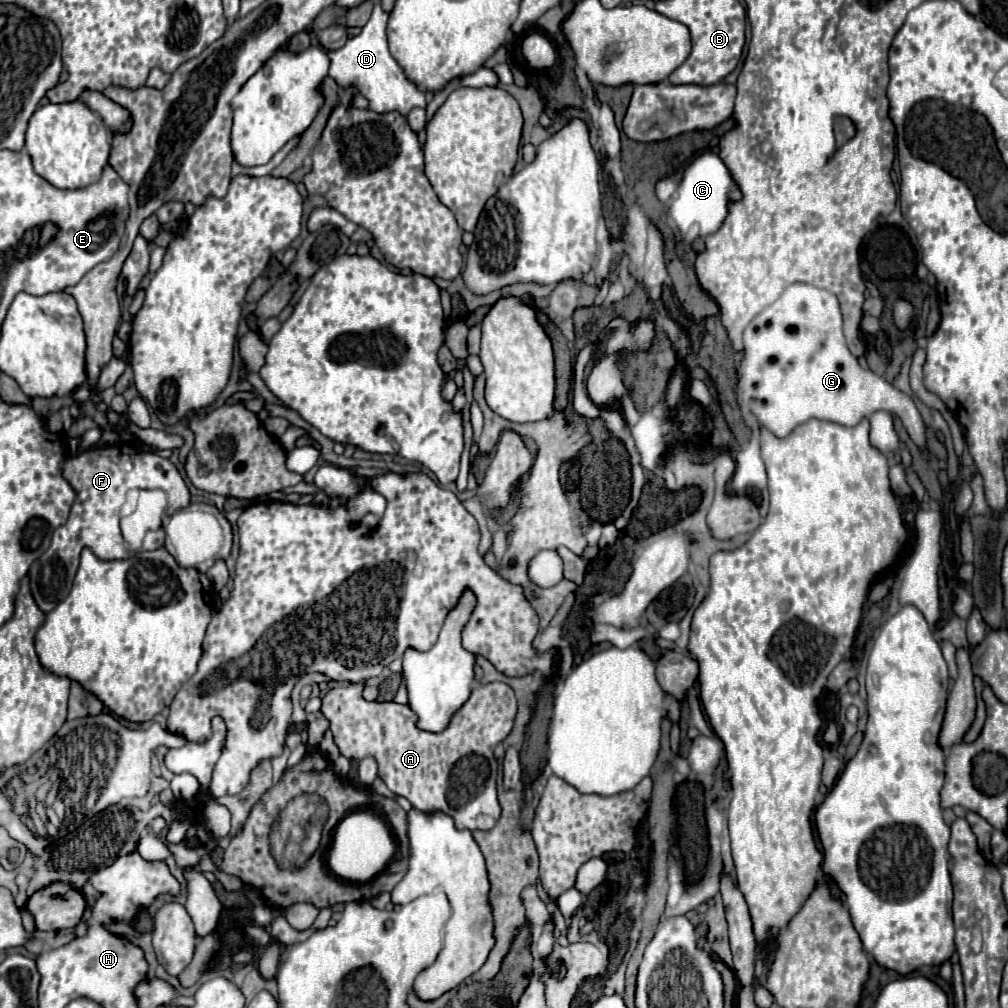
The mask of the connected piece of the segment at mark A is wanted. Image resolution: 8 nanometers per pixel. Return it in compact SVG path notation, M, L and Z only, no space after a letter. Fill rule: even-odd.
M348 683L330 689L322 697L320 711L330 721L330 731L334 735L334 743L338 745L340 753L352 761L362 761L364 757L376 759L378 777L388 785L392 793L406 797L418 811L450 815L458 829L470 829L470 831L492 829L500 819L500 803L496 797L498 761L494 757L494 747L502 739L506 739L514 727L516 719L514 691L506 683L476 685L468 701L452 715L450 725L440 733L430 733L416 725L418 715L410 709L410 705L382 705L378 701L366 701L362 697L362 689L364 683Z

